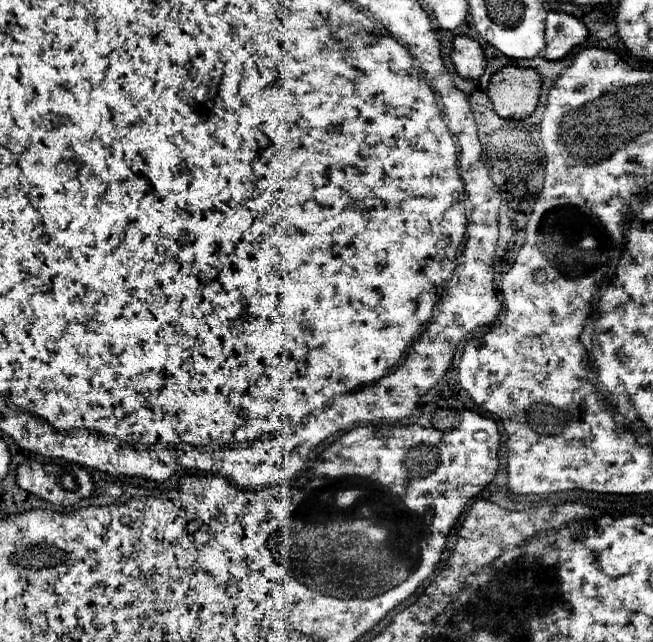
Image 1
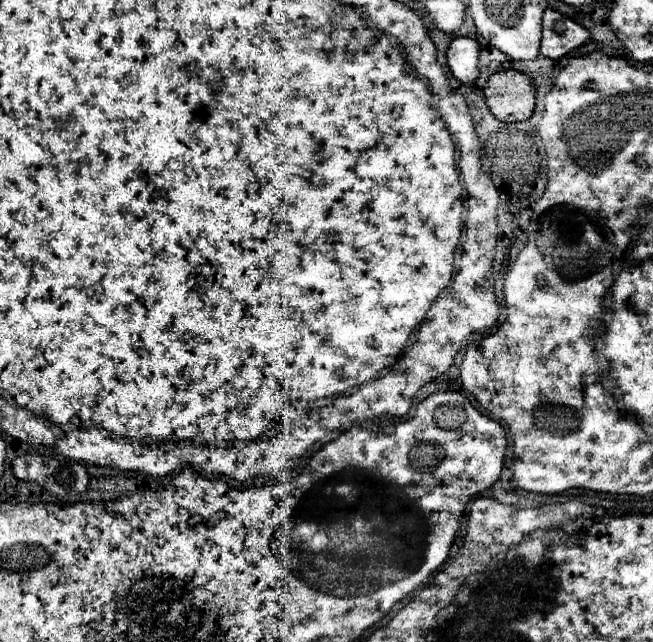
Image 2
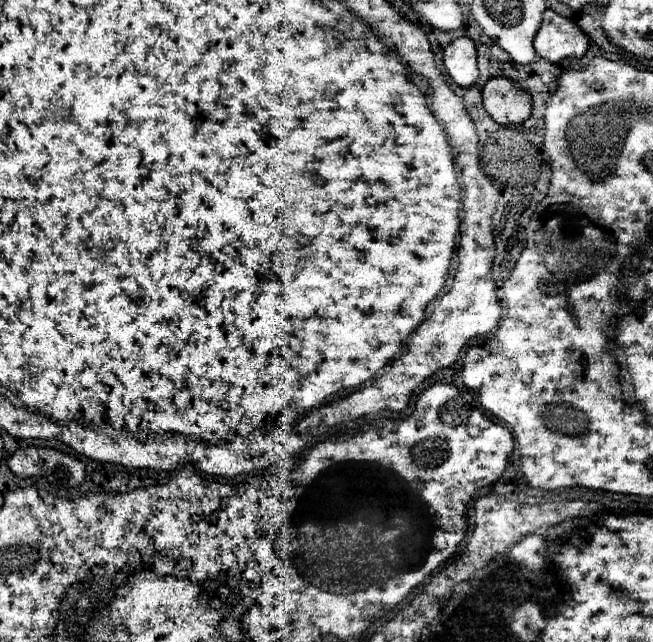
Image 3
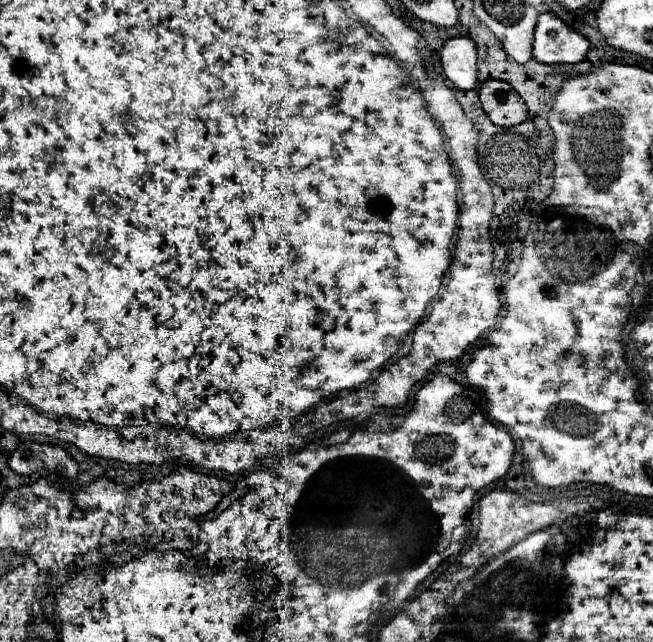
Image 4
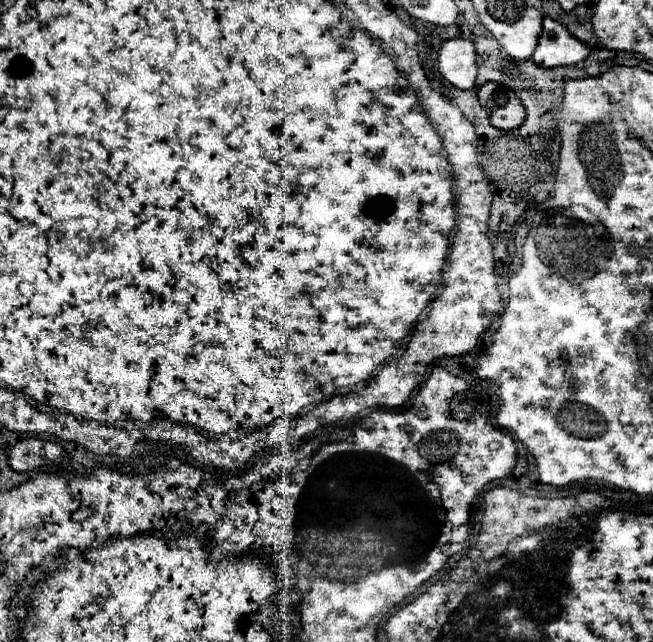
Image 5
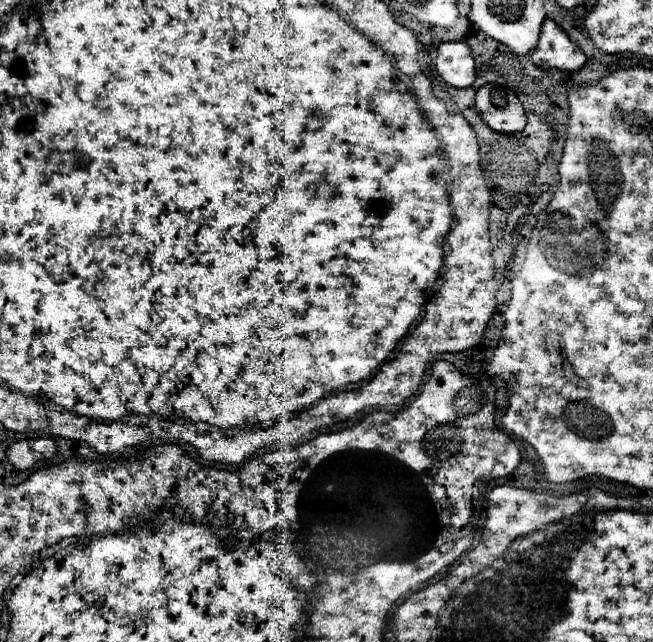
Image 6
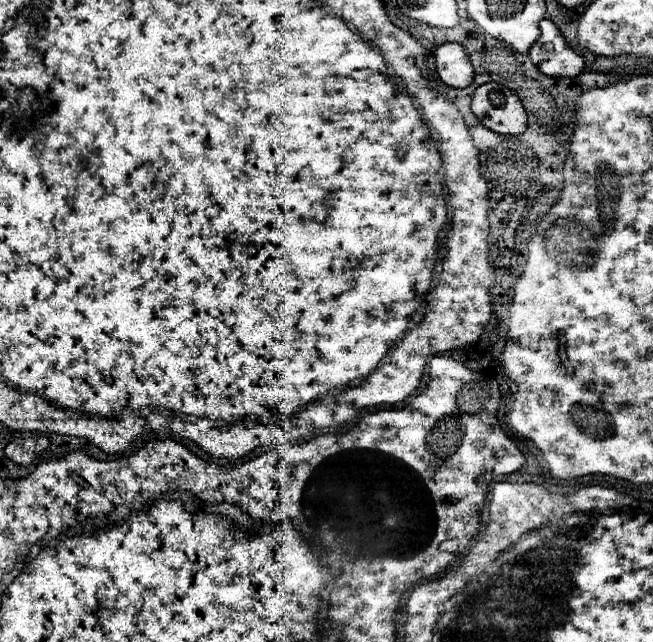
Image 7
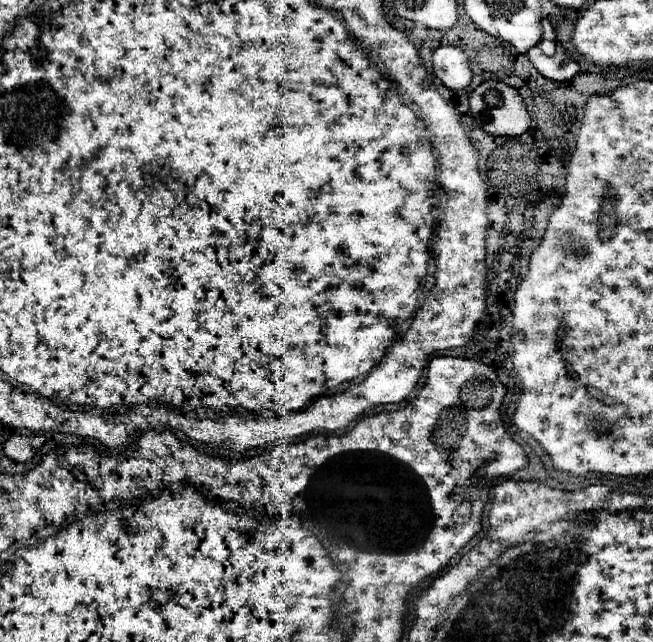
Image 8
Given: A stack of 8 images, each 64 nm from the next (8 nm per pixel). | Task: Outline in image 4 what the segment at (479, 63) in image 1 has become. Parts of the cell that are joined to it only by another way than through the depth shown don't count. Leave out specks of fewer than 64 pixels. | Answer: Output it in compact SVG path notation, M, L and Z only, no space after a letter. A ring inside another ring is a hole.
M450 38L444 42L440 62L446 78L460 90L478 86L476 44L470 38Z

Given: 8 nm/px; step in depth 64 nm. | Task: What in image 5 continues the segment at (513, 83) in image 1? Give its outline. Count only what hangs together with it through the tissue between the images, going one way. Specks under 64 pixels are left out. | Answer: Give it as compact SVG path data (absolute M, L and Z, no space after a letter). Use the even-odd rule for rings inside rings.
M486 82L478 88L478 100L490 110L490 124L498 130L520 128L526 120L526 110L510 88L496 82Z

